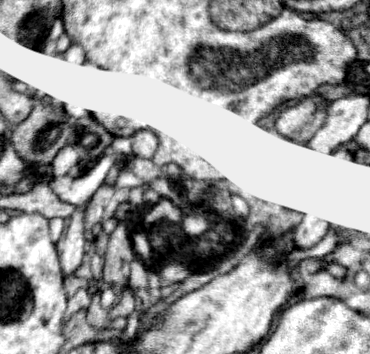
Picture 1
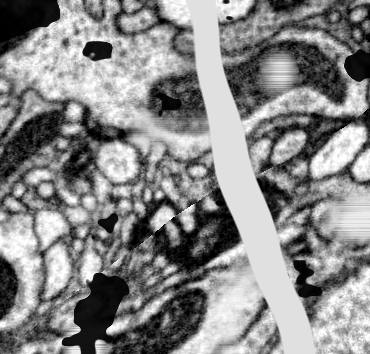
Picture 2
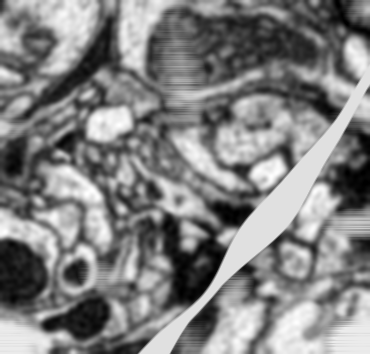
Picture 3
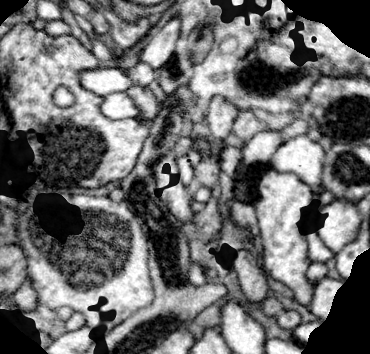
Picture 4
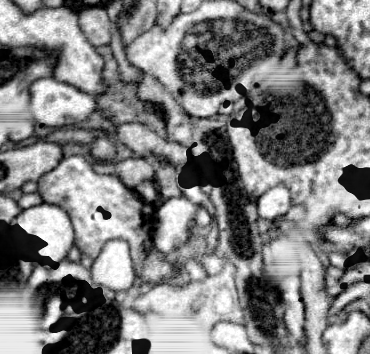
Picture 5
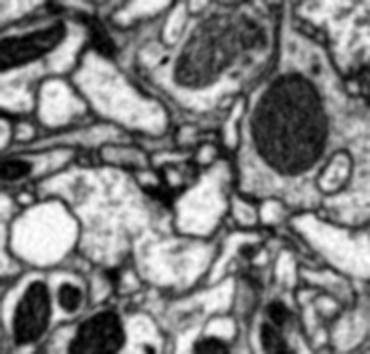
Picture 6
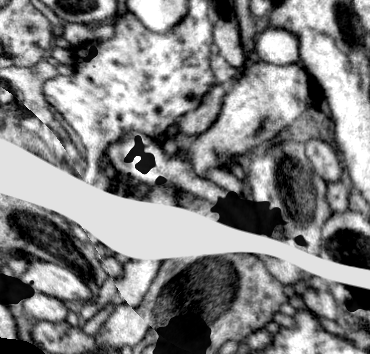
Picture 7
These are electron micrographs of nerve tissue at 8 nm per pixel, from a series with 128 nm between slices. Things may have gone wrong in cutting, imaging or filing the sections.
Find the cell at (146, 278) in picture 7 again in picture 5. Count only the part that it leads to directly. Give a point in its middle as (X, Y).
(359, 237)

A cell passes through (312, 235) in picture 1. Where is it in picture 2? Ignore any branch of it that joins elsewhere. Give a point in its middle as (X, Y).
(325, 217)

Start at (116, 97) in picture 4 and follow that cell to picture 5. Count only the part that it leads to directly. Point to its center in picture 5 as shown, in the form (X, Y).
(276, 203)

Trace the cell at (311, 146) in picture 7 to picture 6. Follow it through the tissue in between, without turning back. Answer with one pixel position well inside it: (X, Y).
(177, 17)

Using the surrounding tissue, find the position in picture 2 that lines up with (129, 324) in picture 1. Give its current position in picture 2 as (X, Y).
(135, 312)

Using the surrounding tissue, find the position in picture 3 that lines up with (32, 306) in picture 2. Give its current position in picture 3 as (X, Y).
(65, 290)

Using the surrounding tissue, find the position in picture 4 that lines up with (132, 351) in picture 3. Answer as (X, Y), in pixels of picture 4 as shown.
(331, 72)

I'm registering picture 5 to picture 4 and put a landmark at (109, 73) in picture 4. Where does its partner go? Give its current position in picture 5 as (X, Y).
(313, 219)

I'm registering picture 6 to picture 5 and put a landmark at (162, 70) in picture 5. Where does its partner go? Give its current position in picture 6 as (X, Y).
(166, 72)

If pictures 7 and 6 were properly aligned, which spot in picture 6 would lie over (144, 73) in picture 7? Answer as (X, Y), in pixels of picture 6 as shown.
(117, 226)

